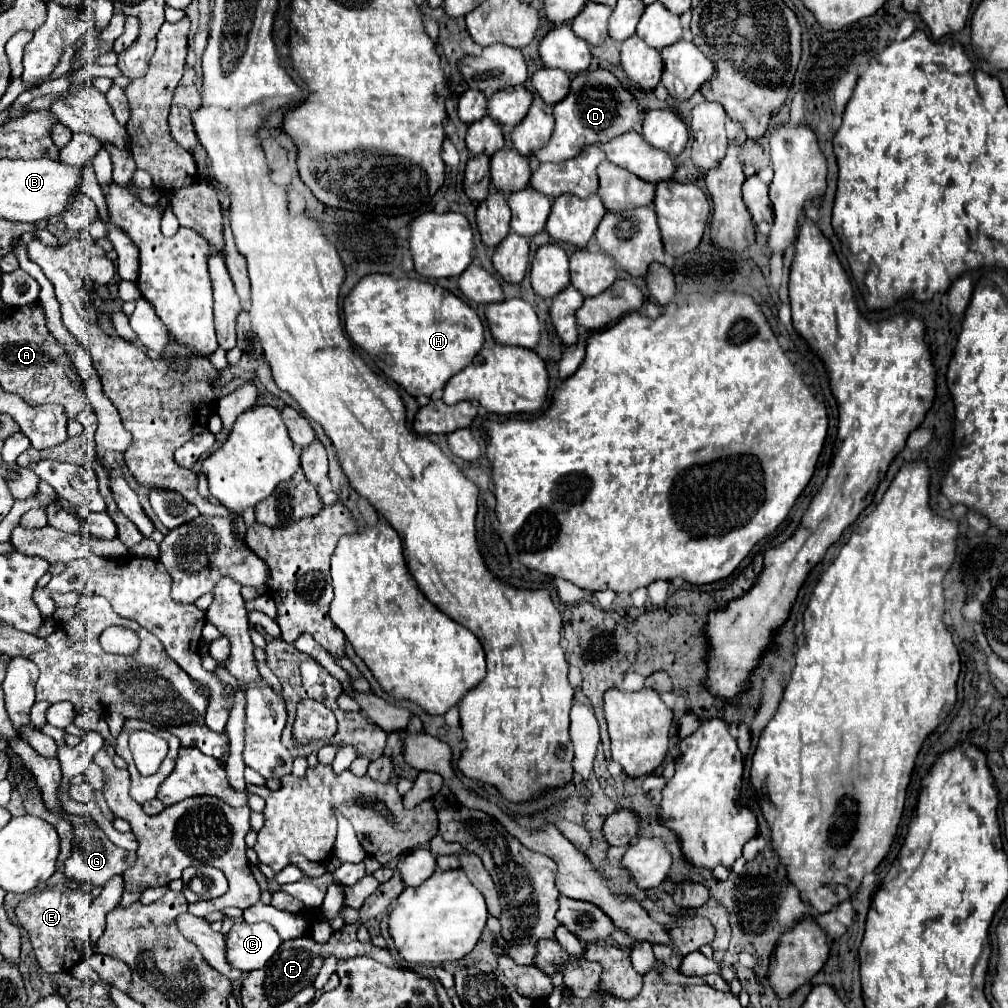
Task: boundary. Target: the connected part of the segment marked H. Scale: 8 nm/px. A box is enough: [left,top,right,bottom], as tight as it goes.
[344,274,484,396]

